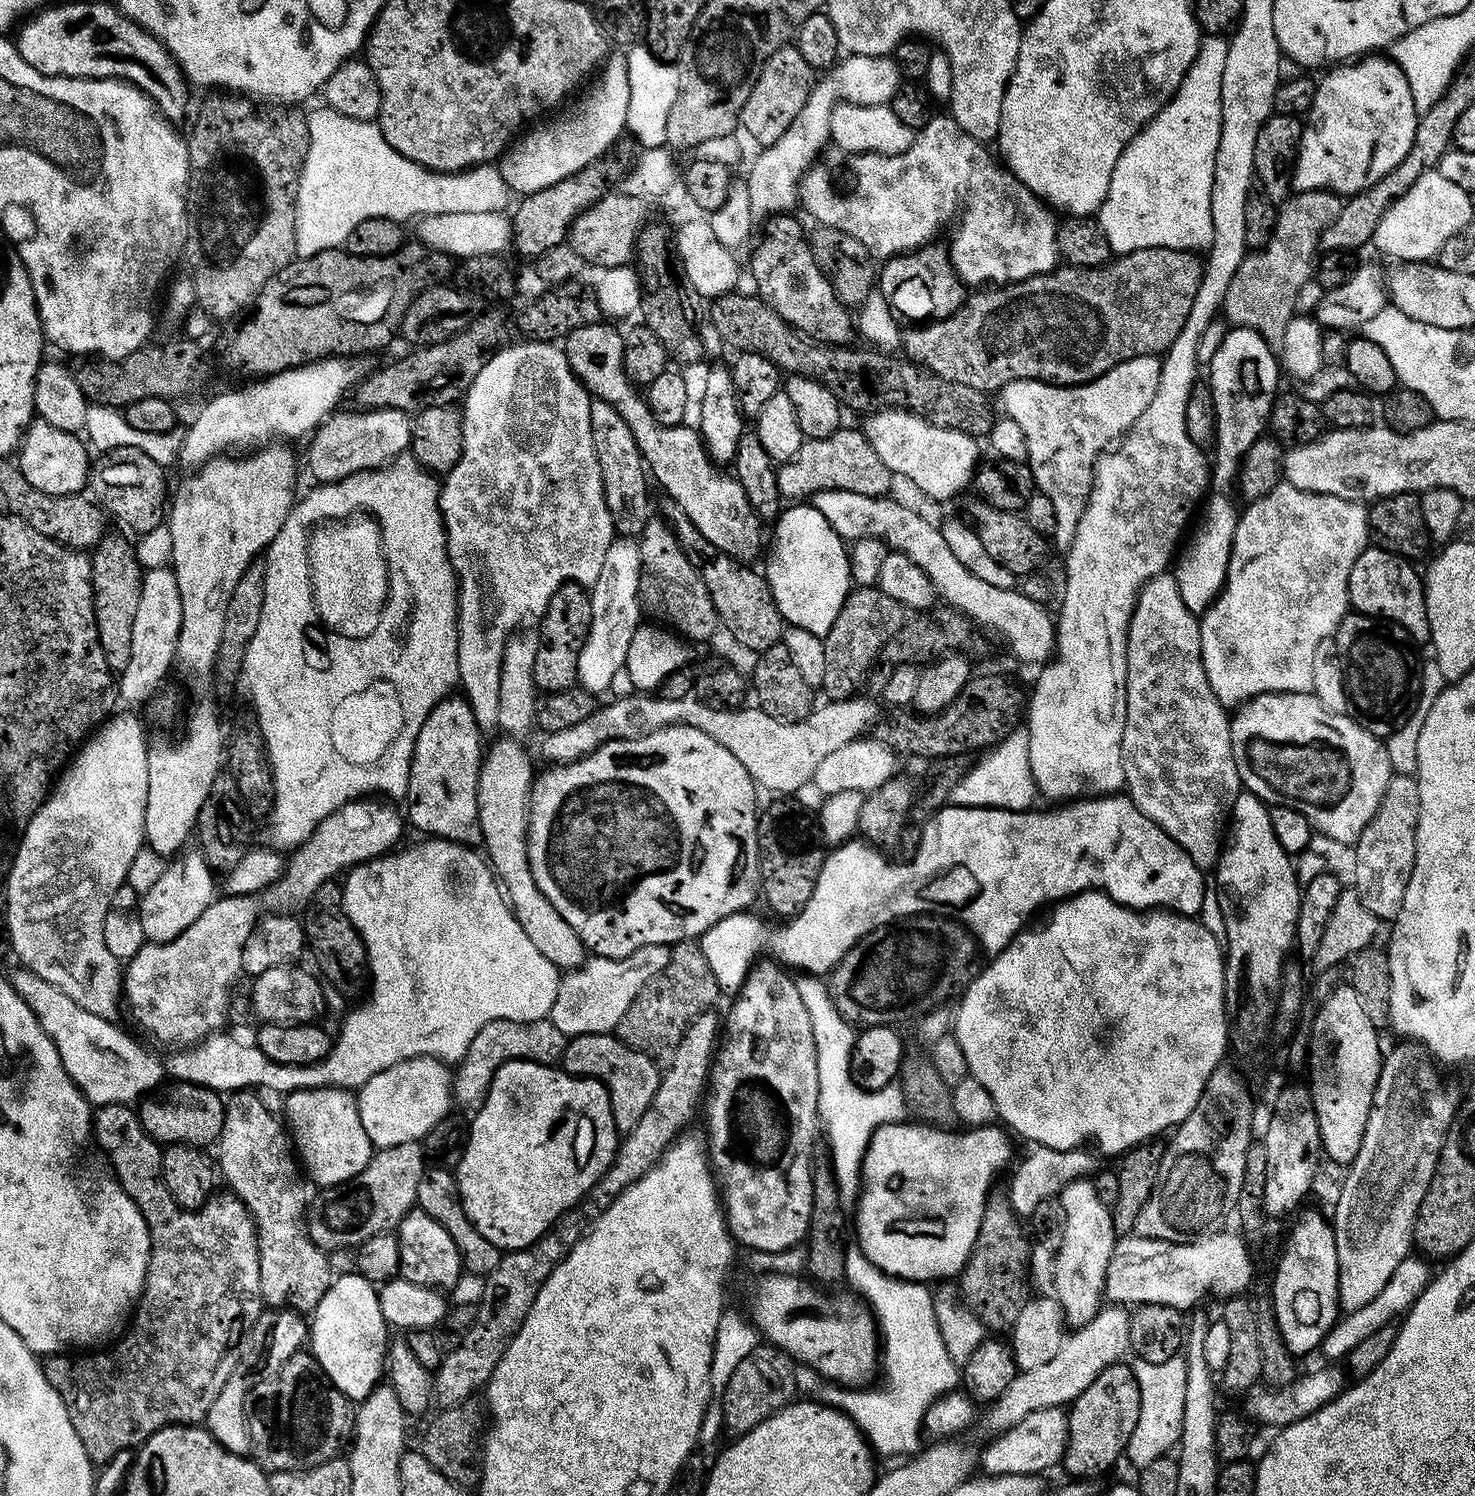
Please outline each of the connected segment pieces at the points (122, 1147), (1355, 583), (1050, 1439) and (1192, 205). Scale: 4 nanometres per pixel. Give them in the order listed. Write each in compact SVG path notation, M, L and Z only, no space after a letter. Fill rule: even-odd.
M106 1104L97 1107L94 1112L92 1130L95 1147L100 1147L108 1155L109 1161L107 1160L107 1163L110 1165L112 1175L122 1185L127 1196L138 1206L152 1239L152 1252L148 1256L144 1290L140 1293L140 1299L126 1331L111 1347L107 1350L93 1351L91 1354L52 1354L43 1361L42 1367L50 1386L54 1386L54 1390L62 1398L62 1402L70 1414L70 1422L74 1426L86 1454L92 1460L93 1465L103 1466L114 1458L114 1454L135 1449L168 1424L199 1425L207 1417L210 1406L214 1406L214 1398L218 1398L222 1386L226 1386L226 1378L230 1378L234 1366L240 1361L242 1345L245 1343L248 1331L252 1329L252 1324L261 1314L262 1301L260 1299L260 1267L258 1266L258 1246L256 1245L256 1222L249 1214L247 1206L237 1196L232 1195L231 1191L224 1190L221 1196L219 1194L209 1196L200 1208L195 1210L181 1208L180 1203L173 1198L170 1190L161 1179L161 1145L149 1138L144 1127L140 1125L139 1115L127 1104Z
M1375 546L1364 548L1362 554L1358 554L1358 562L1354 562L1354 570L1350 570L1348 603L1364 616L1377 616L1380 620L1402 626L1402 630L1406 630L1408 637L1417 645L1427 645L1432 635L1426 614L1424 581L1421 573L1416 573L1412 562L1399 552L1382 550Z
M1063 1407L1043 1408L1034 1414L1026 1414L1022 1422L999 1433L988 1449L982 1452L982 1468L990 1476L1044 1474L1047 1468L1061 1463L1068 1448L1068 1418Z
M1205 35L1200 42L1200 49L1190 66L1190 70L1182 78L1178 90L1165 104L1156 117L1145 124L1144 129L1124 147L1118 162L1114 166L1114 174L1110 178L1110 190L1106 190L1106 198L1098 213L1100 228L1106 234L1106 242L1110 242L1113 253L1123 254L1142 250L1143 248L1173 248L1179 252L1185 250L1204 250L1212 243L1212 219L1210 218L1210 186L1214 186L1214 154L1218 154L1218 138L1220 137L1220 115L1222 114L1222 70L1226 66L1226 50L1228 40L1222 36Z

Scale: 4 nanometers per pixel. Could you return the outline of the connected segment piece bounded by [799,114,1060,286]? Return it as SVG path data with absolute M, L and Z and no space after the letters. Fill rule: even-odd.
M940 114L933 115L932 121L916 132L916 137L911 146L898 154L847 152L835 146L828 146L828 149L823 149L819 153L819 159L812 164L811 168L800 177L799 203L802 205L802 208L804 206L805 210L816 219L815 223L817 225L846 230L846 234L854 234L854 238L858 238L858 242L862 242L862 246L866 246L866 250L874 258L901 256L903 252L915 252L917 248L931 245L935 241L932 239L955 218L956 211L964 204L964 213L960 216L960 225L957 226L956 233L952 236L950 259L952 267L956 270L956 275L964 281L965 285L999 286L1002 284L1013 284L1019 280L1025 280L1031 276L1046 274L1052 271L1053 268L1057 267L1060 254L1056 245L1056 226L1058 220L1057 217L1052 217L1054 215L1053 209L1045 204L1039 196L1035 196L1013 172L1008 171L1007 167L995 155L992 157L984 148L987 147L981 141L974 139L970 134L966 134L966 130L962 130L962 126L950 114L944 114L944 116L940 116Z

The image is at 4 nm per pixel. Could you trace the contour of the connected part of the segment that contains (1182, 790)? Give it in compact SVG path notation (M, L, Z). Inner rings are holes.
M1175 575L1155 576L1140 589L1128 623L1126 666L1126 722L1122 730L1120 757L1127 795L1136 808L1163 829L1201 871L1209 871L1219 861L1222 835L1242 785L1230 746L1229 713L1218 702L1214 690L1210 690L1206 678L1200 621L1197 613L1182 602Z

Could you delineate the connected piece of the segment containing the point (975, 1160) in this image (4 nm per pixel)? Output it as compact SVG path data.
M928 1122L908 1123L882 1124L870 1138L864 1155L862 1187L855 1205L858 1247L888 1276L913 1282L939 1282L955 1277L968 1261L978 1238L984 1207L993 1191L992 1183L1007 1166L1012 1156L1012 1144L1003 1127L943 1132L940 1129L943 1127Z

